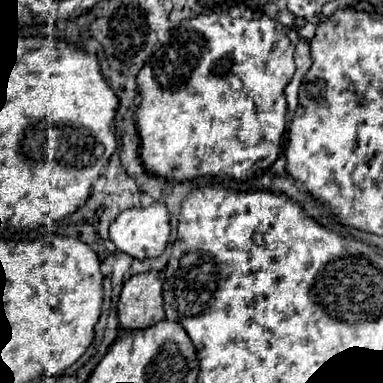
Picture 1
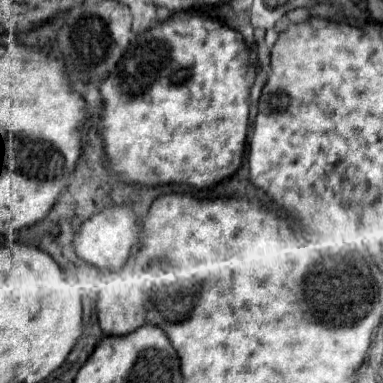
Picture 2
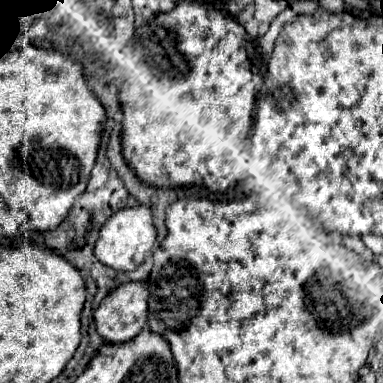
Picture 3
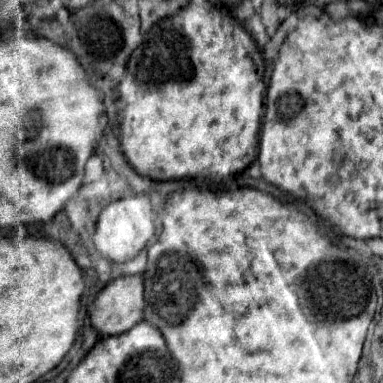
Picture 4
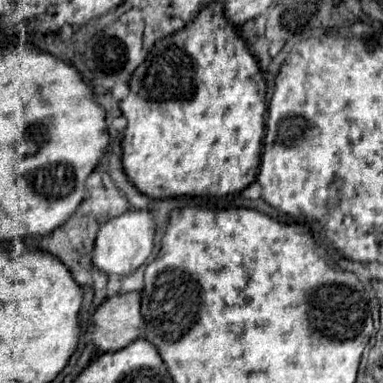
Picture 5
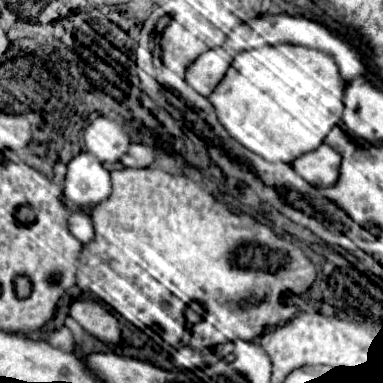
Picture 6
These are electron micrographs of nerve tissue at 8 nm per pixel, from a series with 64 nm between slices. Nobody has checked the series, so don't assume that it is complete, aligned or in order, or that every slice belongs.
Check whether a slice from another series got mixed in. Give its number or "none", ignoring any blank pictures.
6

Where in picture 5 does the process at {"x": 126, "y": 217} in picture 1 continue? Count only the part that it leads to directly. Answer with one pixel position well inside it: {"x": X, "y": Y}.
{"x": 126, "y": 243}

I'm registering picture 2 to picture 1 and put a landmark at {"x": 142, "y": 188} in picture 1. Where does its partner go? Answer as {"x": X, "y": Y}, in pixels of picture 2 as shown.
{"x": 103, "y": 198}

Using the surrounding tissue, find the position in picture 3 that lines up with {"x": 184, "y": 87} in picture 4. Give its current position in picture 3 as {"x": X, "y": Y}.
{"x": 177, "y": 82}

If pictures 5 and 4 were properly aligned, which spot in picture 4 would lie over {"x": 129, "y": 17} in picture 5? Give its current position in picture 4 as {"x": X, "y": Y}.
{"x": 125, "y": 0}

